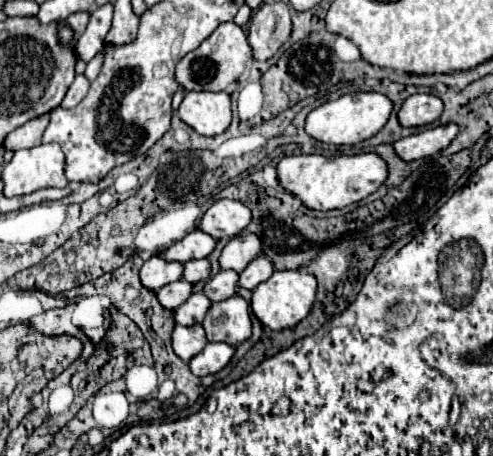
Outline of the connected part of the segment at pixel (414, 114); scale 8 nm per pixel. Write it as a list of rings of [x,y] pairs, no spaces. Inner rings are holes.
[[[414,94],[406,98],[398,112],[402,126],[428,126],[440,118],[444,104],[434,94]]]

